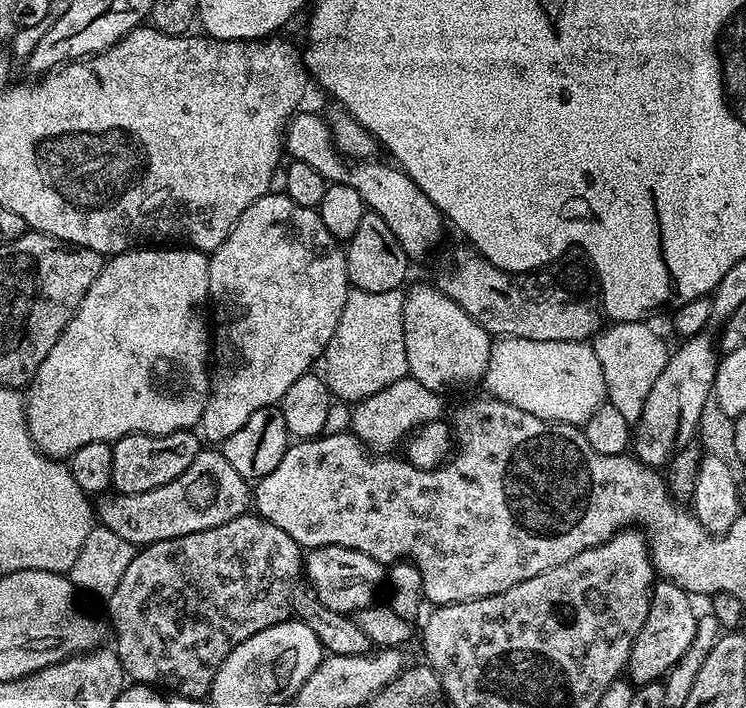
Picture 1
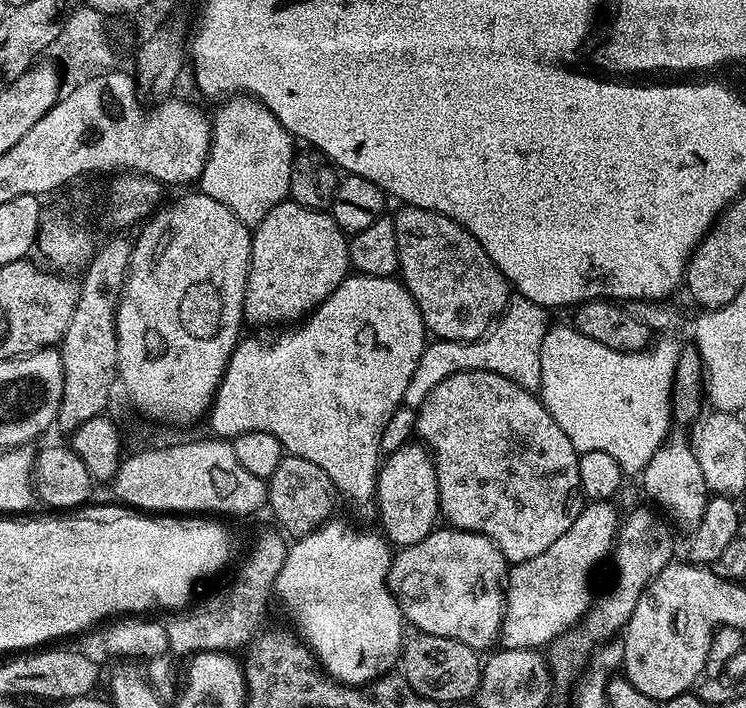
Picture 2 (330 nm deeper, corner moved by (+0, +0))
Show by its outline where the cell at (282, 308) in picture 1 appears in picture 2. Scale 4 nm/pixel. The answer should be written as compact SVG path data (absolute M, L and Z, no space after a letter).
M285 202L274 206L274 210L270 210L270 214L266 214L266 218L262 218L260 224L255 225L252 232L252 249L250 250L250 270L248 271L248 281L246 282L246 294L244 295L244 319L256 324L280 324L276 326L288 326L293 322L299 322L307 317L309 312L315 312L316 307L326 299L329 294L341 284L345 276L350 272L350 261L348 258L348 241L344 229L336 224L336 219L327 211L307 208L295 202Z

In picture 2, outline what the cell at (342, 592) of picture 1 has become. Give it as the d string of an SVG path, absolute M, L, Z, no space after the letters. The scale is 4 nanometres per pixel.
M440 526L430 533L422 542L414 542L409 548L400 548L393 555L392 565L388 568L388 587L392 590L392 596L400 605L400 615L404 617L409 625L416 627L417 633L425 636L437 636L438 638L454 638L466 646L477 650L483 648L491 649L497 643L500 635L500 623L504 620L504 589L506 587L506 577L510 571L510 565L504 556L498 550L498 546L490 538L486 538L480 532L464 532L461 528L451 526Z

